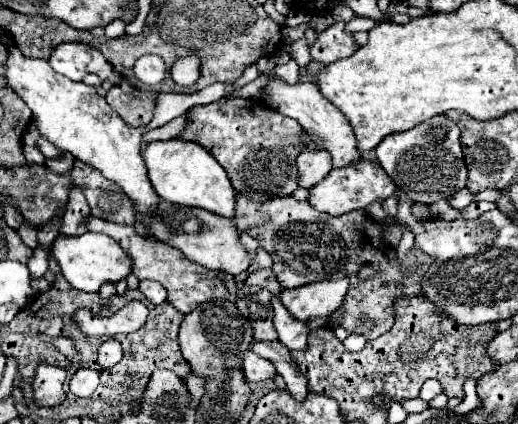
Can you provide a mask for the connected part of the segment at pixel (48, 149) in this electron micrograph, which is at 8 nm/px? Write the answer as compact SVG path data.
M42 136L38 138L37 146L45 158L56 158L63 153Z

